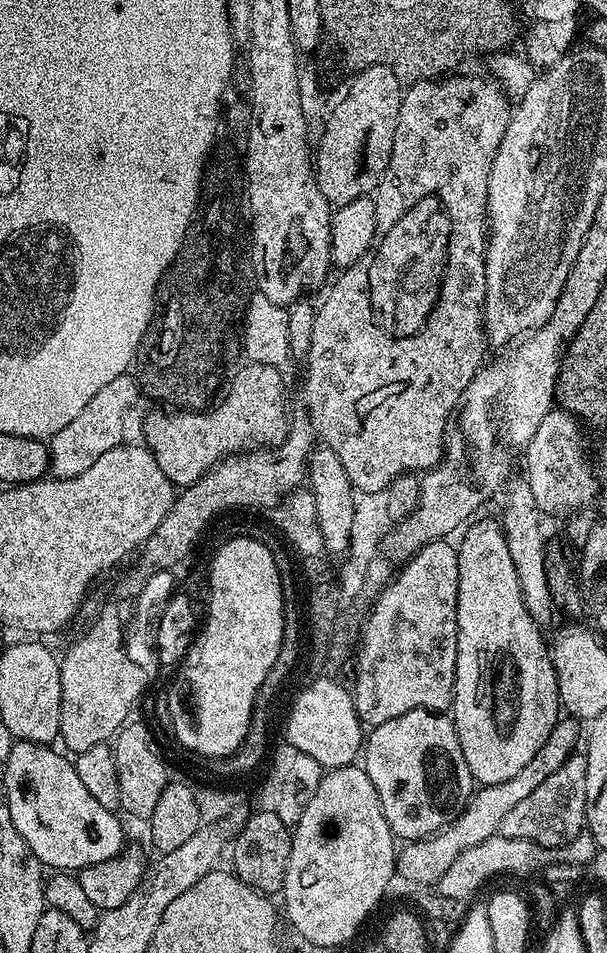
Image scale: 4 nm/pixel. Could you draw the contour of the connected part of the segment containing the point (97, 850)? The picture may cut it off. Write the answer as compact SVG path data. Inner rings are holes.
M16 740L10 754L2 761L2 770L6 774L6 786L2 790L2 796L10 810L10 818L14 818L14 826L18 826L18 834L26 838L26 846L34 850L36 857L48 870L79 870L114 858L126 847L119 815L106 810L106 806L99 804L86 791L86 786L82 786L78 779L75 763L63 751L55 752L54 749L55 747L47 744Z

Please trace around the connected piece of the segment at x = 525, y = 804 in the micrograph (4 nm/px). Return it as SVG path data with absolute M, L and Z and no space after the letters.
M584 754L569 756L562 767L554 770L550 778L546 778L546 782L538 785L528 797L522 798L522 802L518 802L518 806L514 806L514 810L510 810L510 814L502 818L499 835L511 839L528 839L538 846L550 845L556 848L562 847L566 840L574 839L585 823L586 762Z

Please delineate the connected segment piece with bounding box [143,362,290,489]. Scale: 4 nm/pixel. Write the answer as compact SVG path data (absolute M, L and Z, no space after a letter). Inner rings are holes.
M245 363L236 372L221 404L213 407L211 416L184 416L178 410L152 412L144 420L144 440L156 457L162 474L181 489L189 488L220 460L237 452L275 446L288 434L288 396L284 393L284 376L279 367Z

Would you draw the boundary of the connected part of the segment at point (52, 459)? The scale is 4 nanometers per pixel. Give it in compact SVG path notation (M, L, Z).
M116 380L115 383L104 388L95 400L86 402L86 406L82 406L82 414L78 414L78 418L74 418L74 422L62 426L62 430L58 430L58 434L50 437L47 441L50 453L48 466L55 479L78 478L78 474L90 470L90 466L94 466L94 462L98 462L98 458L102 458L102 454L106 454L106 450L121 447L126 436L121 429L121 417L124 409L132 403L135 394L136 389L133 387L132 380Z

